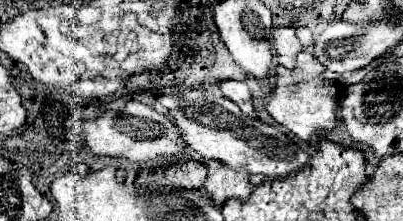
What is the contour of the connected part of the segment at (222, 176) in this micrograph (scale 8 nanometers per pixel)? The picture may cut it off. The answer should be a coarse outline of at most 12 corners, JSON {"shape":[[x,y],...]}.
{"shape":[[217,161],[201,185],[217,205],[251,195],[249,175]]}

